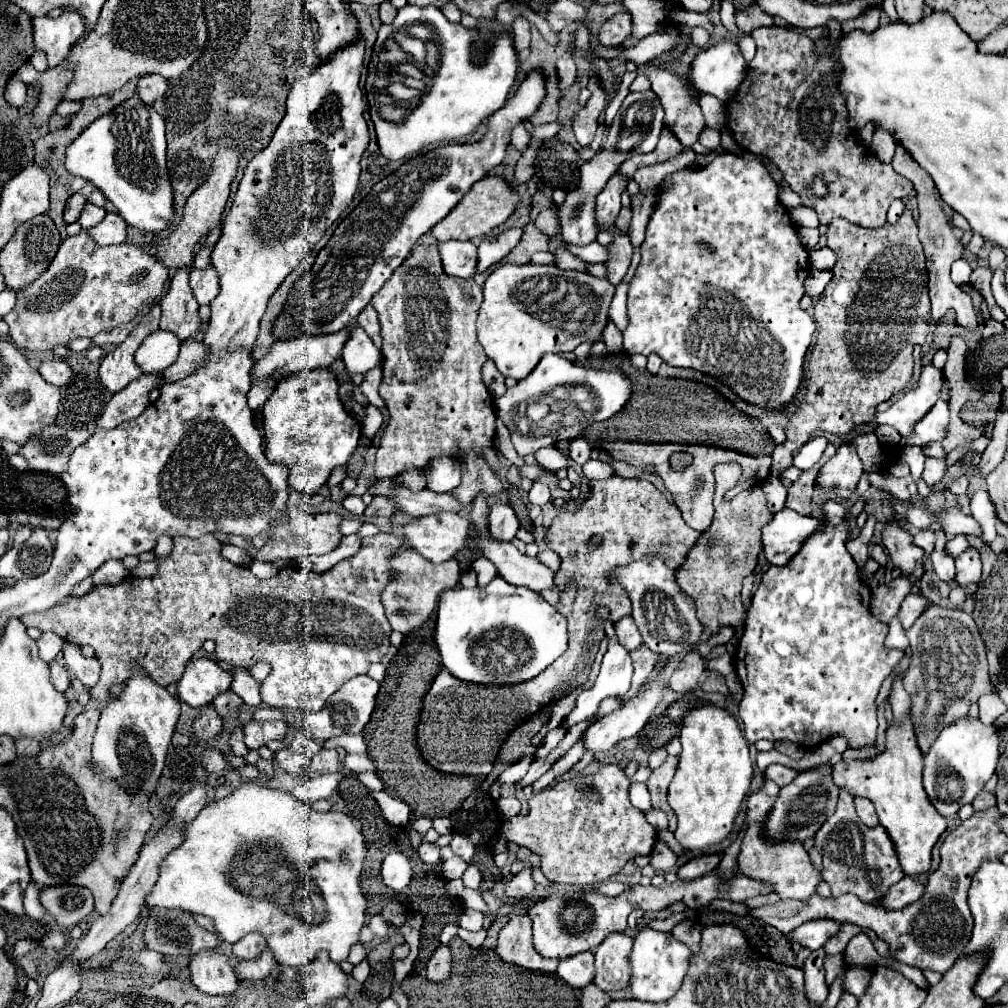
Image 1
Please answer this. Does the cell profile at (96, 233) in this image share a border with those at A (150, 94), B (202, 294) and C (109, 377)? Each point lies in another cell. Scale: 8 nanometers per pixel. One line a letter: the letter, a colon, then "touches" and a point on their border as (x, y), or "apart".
A: apart
B: apart
C: apart

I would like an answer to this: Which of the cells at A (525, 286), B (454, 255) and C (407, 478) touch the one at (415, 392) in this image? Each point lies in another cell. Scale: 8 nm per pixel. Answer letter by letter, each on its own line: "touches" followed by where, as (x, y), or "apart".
A: touches (476, 326)
B: touches (445, 271)
C: touches (410, 468)

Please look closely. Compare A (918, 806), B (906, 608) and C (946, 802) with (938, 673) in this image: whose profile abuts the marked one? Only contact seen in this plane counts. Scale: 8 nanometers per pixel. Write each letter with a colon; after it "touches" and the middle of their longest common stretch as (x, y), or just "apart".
A: touches (914, 732)
B: touches (918, 616)
C: touches (940, 730)

